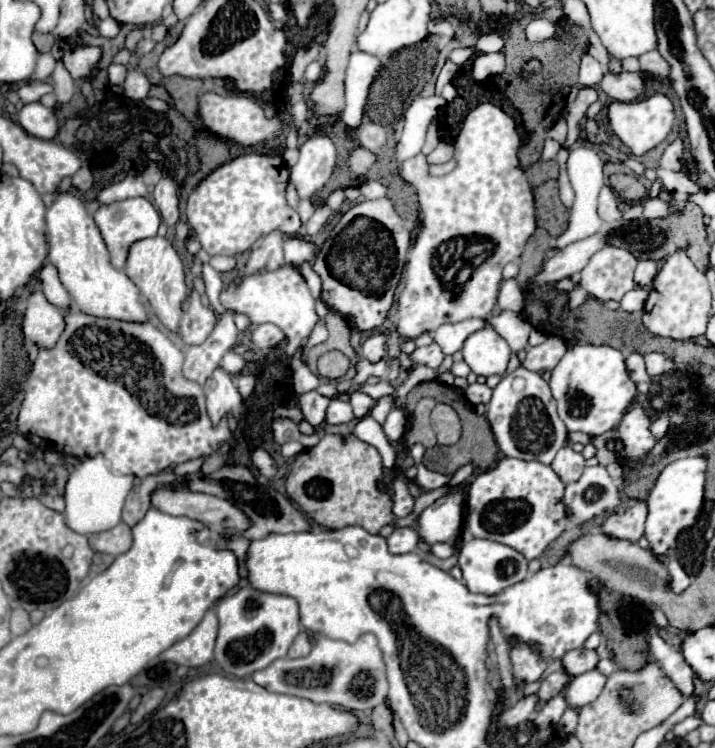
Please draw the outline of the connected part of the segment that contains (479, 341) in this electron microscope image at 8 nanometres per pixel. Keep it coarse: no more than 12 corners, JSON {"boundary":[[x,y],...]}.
{"boundary":[[490,326],[468,336],[464,362],[476,376],[502,374],[512,350]]}

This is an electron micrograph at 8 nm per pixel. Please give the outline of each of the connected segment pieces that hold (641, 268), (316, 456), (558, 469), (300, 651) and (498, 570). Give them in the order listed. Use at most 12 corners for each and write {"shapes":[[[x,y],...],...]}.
{"shapes":[[[640,260],[634,282],[650,286],[660,262]],[[354,434],[298,454],[286,492],[330,530],[396,518],[382,458]],[[560,448],[552,470],[568,484],[584,472],[584,456]],[[300,632],[288,658],[306,656],[312,650],[310,636]],[[494,540],[462,544],[468,590],[500,594],[524,580],[526,558]]]}

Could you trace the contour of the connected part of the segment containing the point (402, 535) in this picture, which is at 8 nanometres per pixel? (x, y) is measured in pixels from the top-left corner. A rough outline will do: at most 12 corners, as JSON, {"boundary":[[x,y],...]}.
{"boundary":[[396,528],[388,536],[392,554],[416,550],[418,534],[414,528]]}

